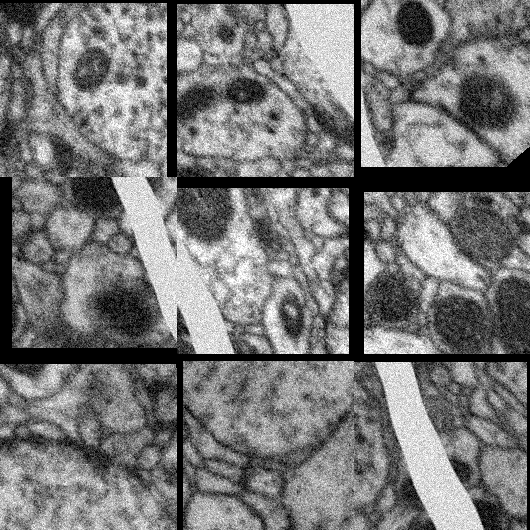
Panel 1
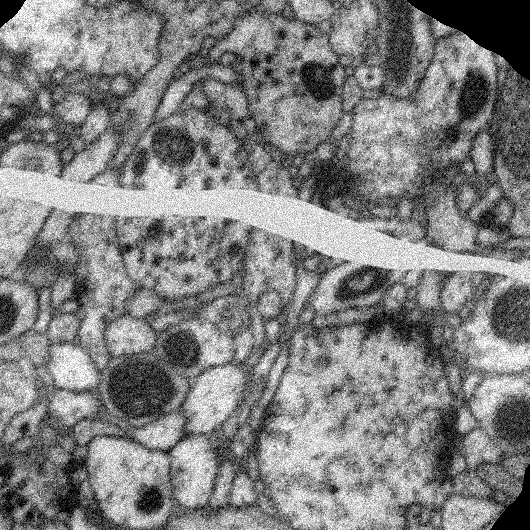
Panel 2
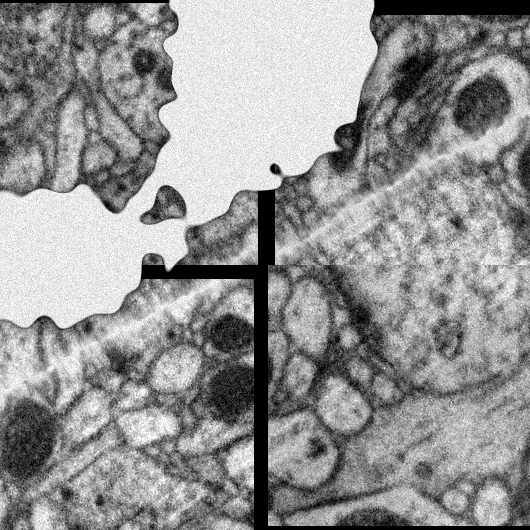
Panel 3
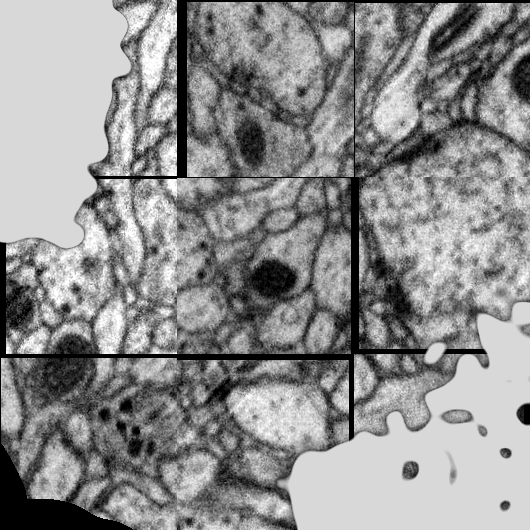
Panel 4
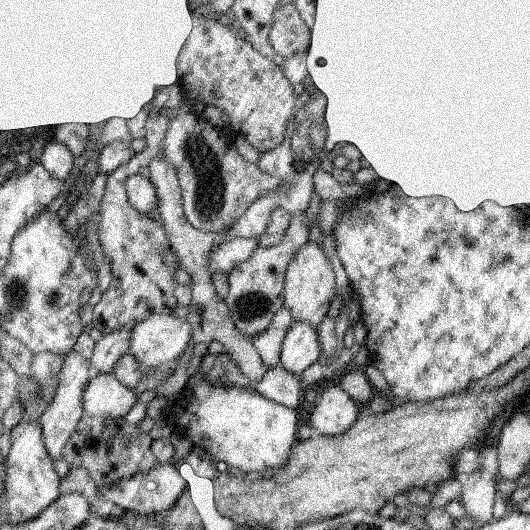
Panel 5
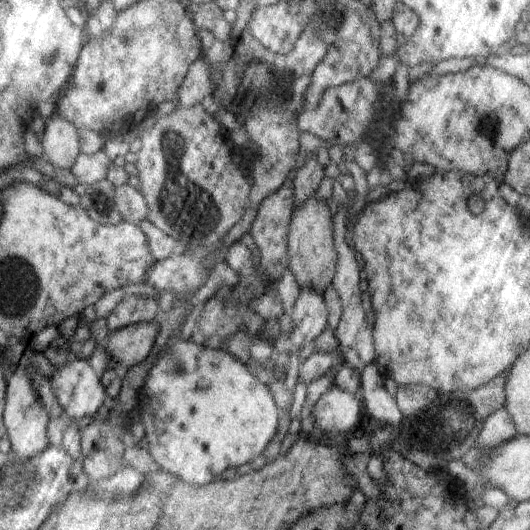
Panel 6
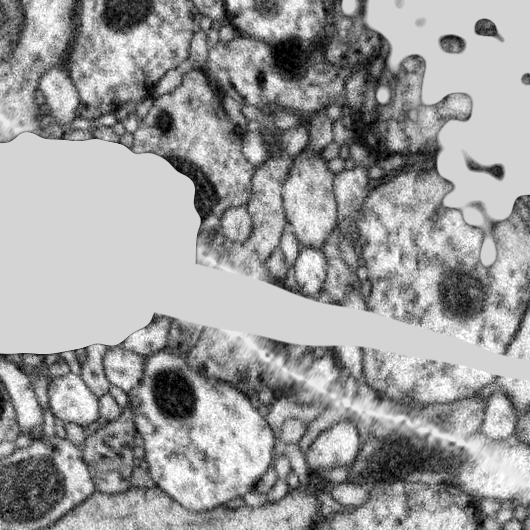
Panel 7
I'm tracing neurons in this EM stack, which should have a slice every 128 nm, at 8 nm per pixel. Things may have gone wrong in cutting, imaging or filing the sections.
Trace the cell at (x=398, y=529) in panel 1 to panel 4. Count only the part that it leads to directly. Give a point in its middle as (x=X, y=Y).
(x=203, y=309)

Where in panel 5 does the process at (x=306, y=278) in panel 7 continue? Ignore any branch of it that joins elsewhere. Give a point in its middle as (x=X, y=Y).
(x=301, y=349)

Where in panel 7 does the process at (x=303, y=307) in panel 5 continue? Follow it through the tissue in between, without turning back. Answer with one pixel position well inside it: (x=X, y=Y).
(x=311, y=207)

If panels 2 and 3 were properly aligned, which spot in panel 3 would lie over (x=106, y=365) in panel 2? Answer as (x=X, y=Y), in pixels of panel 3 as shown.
(x=191, y=399)

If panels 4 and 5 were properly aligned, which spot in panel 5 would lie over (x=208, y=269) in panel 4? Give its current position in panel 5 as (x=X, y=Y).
(x=182, y=301)

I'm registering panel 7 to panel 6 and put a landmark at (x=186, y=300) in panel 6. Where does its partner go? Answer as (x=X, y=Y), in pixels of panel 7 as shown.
(x=188, y=333)

